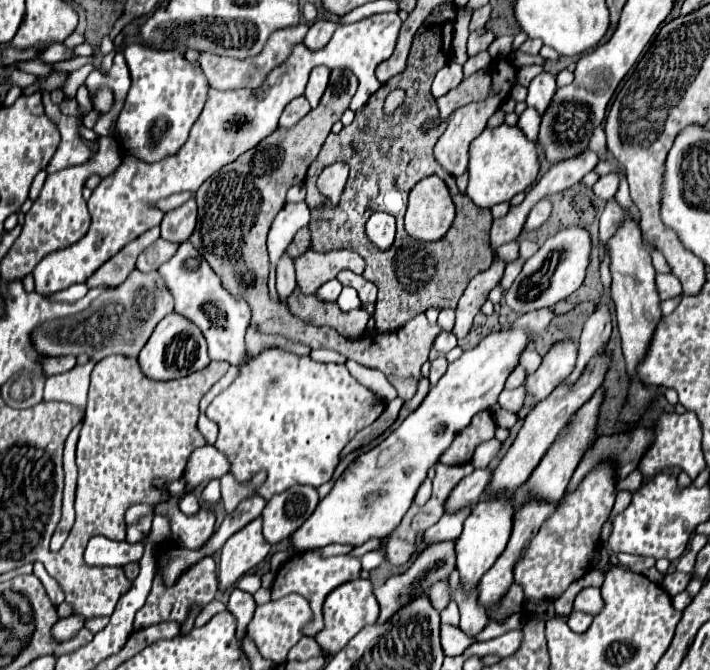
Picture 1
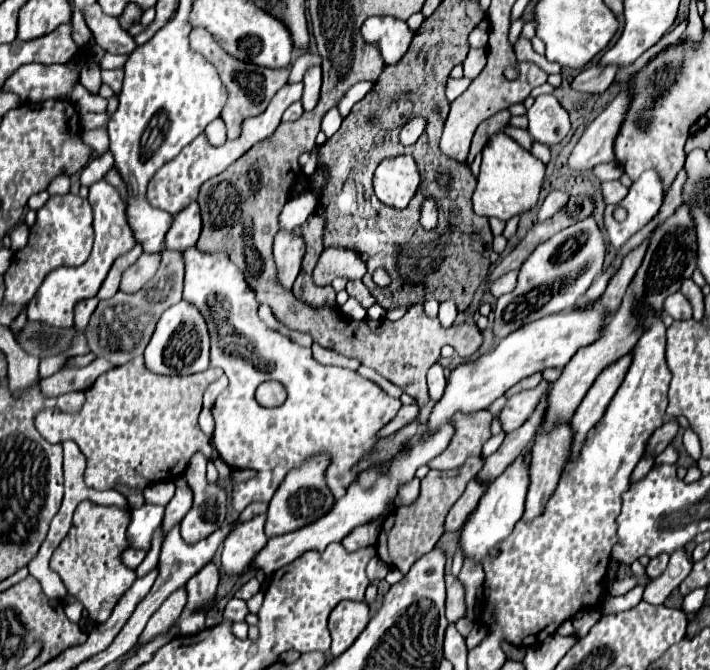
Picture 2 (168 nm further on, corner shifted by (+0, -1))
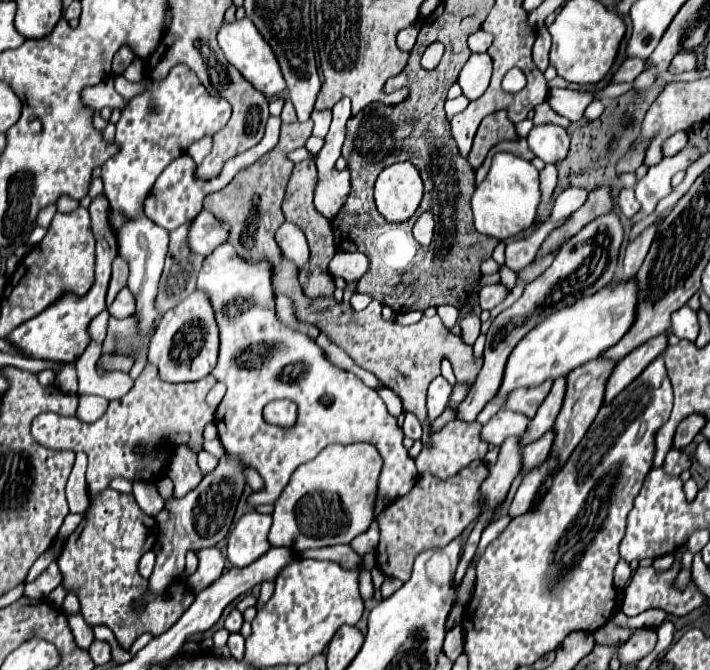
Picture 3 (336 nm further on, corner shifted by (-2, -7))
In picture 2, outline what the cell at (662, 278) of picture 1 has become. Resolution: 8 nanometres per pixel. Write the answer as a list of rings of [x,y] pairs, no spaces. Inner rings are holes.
[[[676,292],[670,298],[666,298],[664,310],[674,320],[688,320],[688,318],[692,318],[692,306],[690,306],[690,302],[686,300],[686,296],[682,292]]]

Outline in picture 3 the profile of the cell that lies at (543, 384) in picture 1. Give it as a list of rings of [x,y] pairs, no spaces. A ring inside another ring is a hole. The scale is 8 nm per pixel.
[[[500,408],[490,422],[482,428],[482,438],[488,444],[500,446],[508,436],[522,436],[526,426],[528,426],[528,418],[524,414],[518,412],[510,412],[506,408]]]

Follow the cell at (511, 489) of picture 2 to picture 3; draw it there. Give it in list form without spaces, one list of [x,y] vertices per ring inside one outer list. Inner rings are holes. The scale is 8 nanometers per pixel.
[[[550,430],[550,432],[546,432],[542,438],[538,438],[536,442],[528,444],[528,446],[524,448],[524,452],[522,452],[522,468],[520,468],[520,472],[528,474],[530,470],[538,468],[538,466],[548,458],[552,440],[554,440],[554,434],[552,434],[552,430]]]

